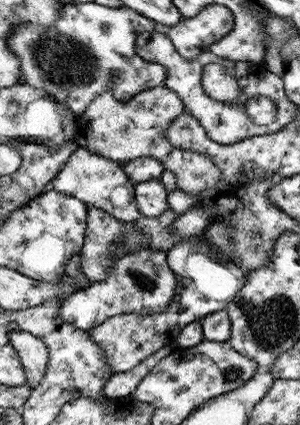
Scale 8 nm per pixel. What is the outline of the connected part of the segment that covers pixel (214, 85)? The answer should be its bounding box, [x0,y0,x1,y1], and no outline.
[204,64,239,101]

